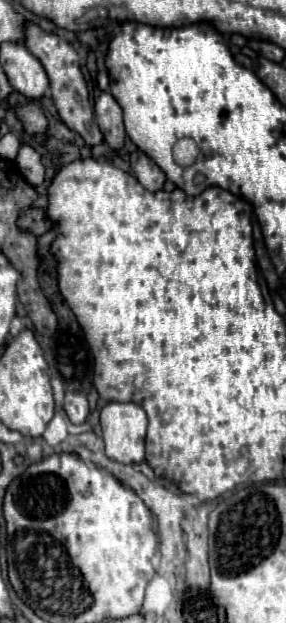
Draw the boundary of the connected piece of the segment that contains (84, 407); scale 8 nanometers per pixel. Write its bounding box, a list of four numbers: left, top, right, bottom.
[64,391,88,423]

